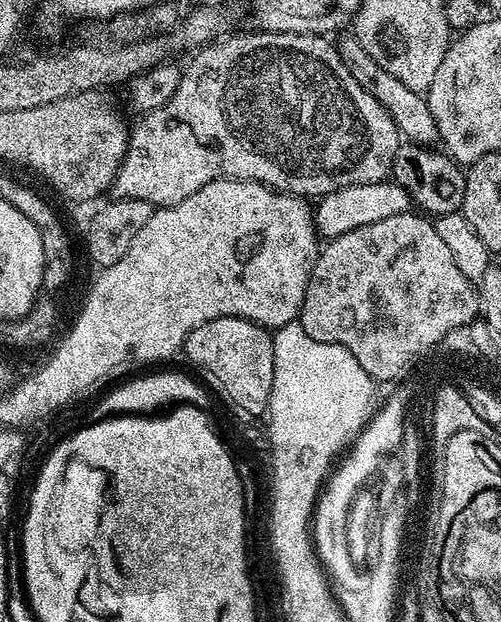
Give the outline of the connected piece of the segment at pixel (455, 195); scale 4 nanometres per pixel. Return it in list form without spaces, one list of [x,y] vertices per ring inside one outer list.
[[[404,141],[397,148],[397,156],[393,156],[390,177],[398,186],[405,188],[412,203],[424,215],[457,214],[462,211],[467,176],[464,167],[442,149]]]

